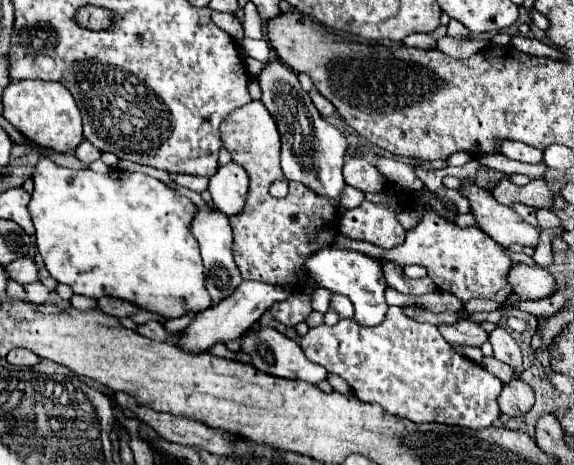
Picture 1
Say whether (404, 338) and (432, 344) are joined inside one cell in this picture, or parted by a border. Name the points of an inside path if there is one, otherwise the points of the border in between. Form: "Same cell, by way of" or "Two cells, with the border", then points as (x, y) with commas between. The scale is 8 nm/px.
Same cell, by way of (417, 346)

